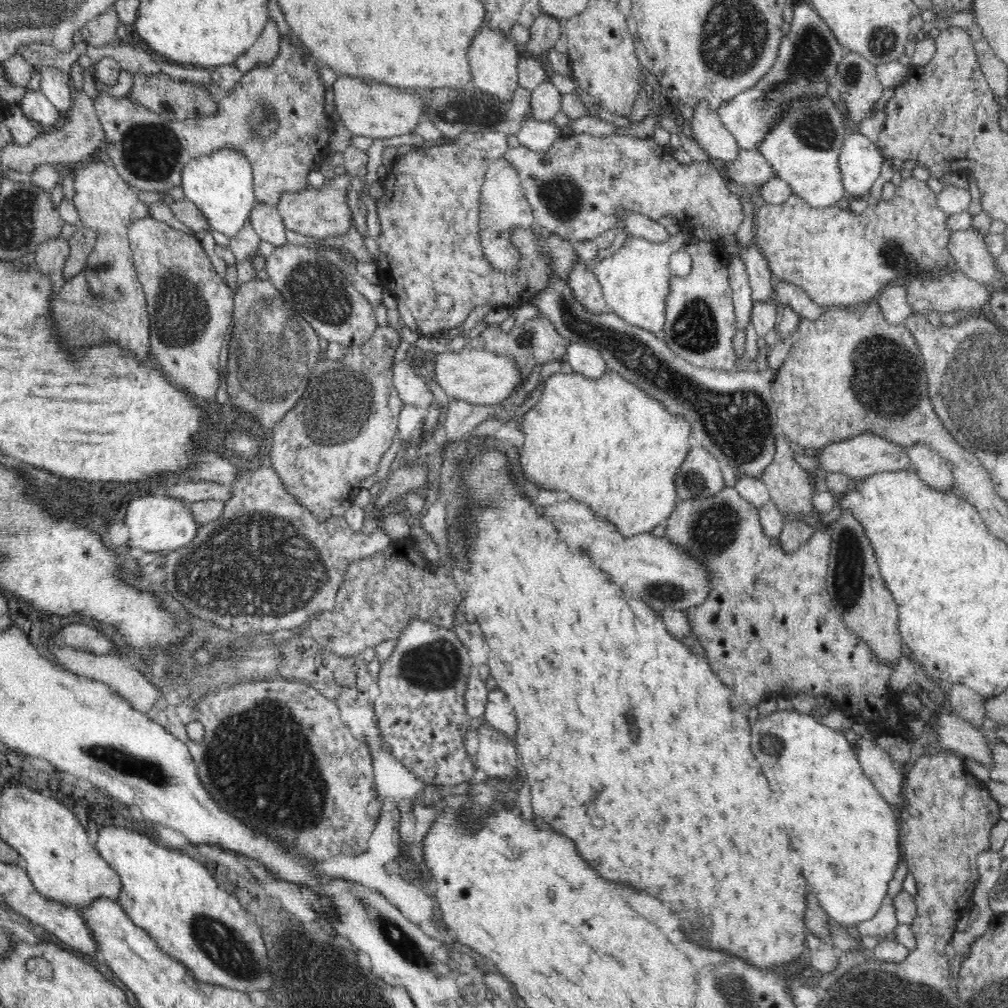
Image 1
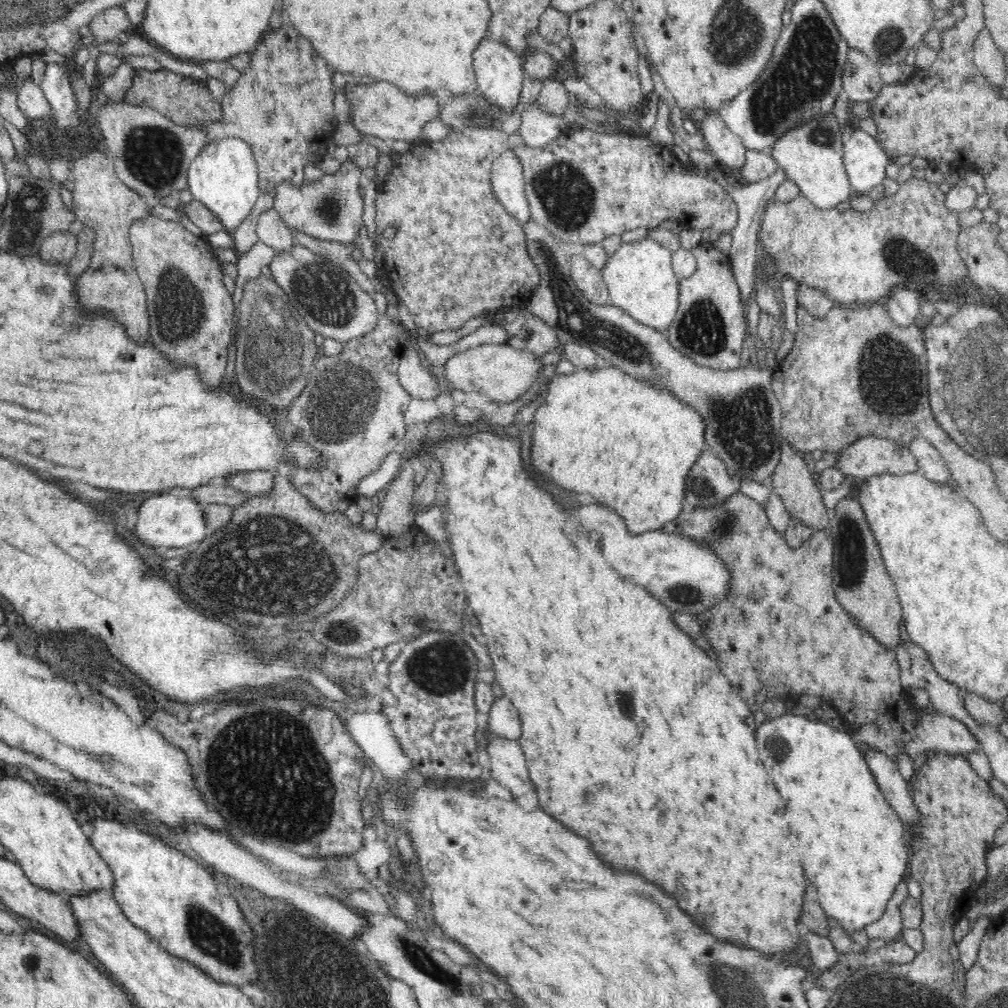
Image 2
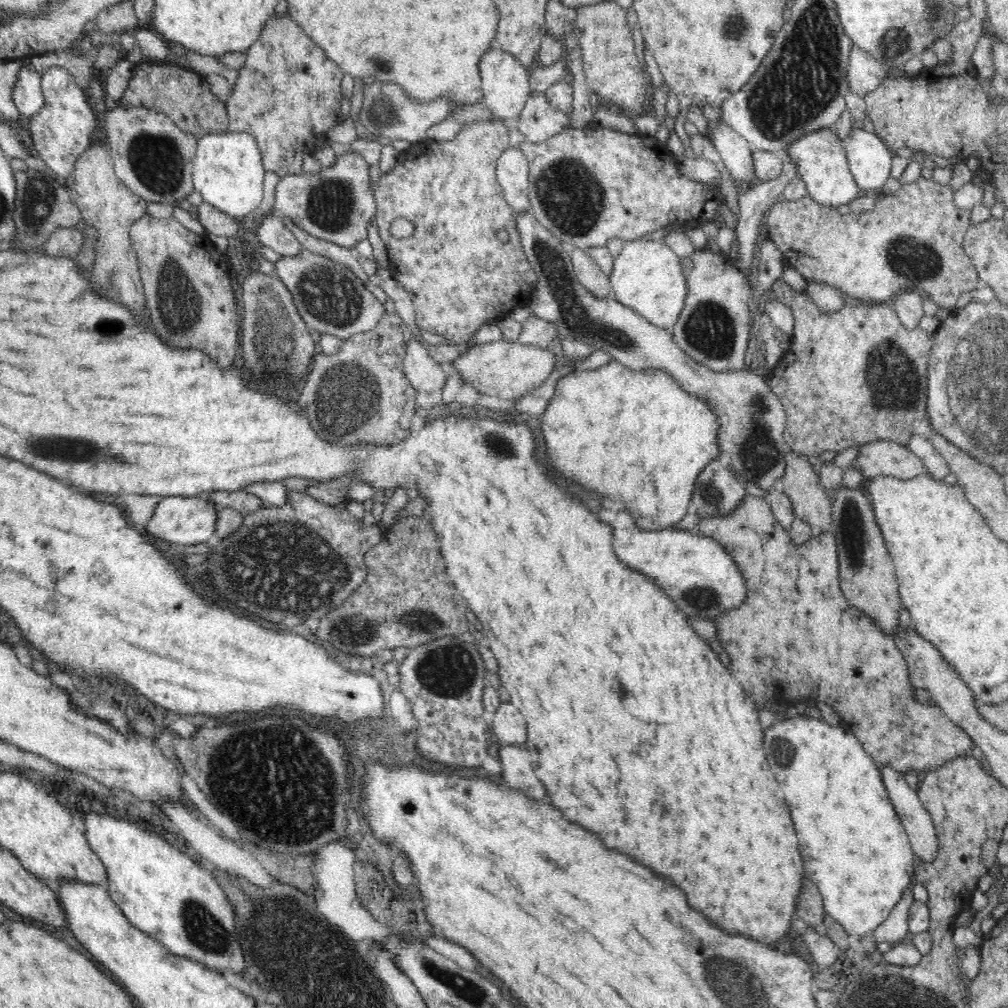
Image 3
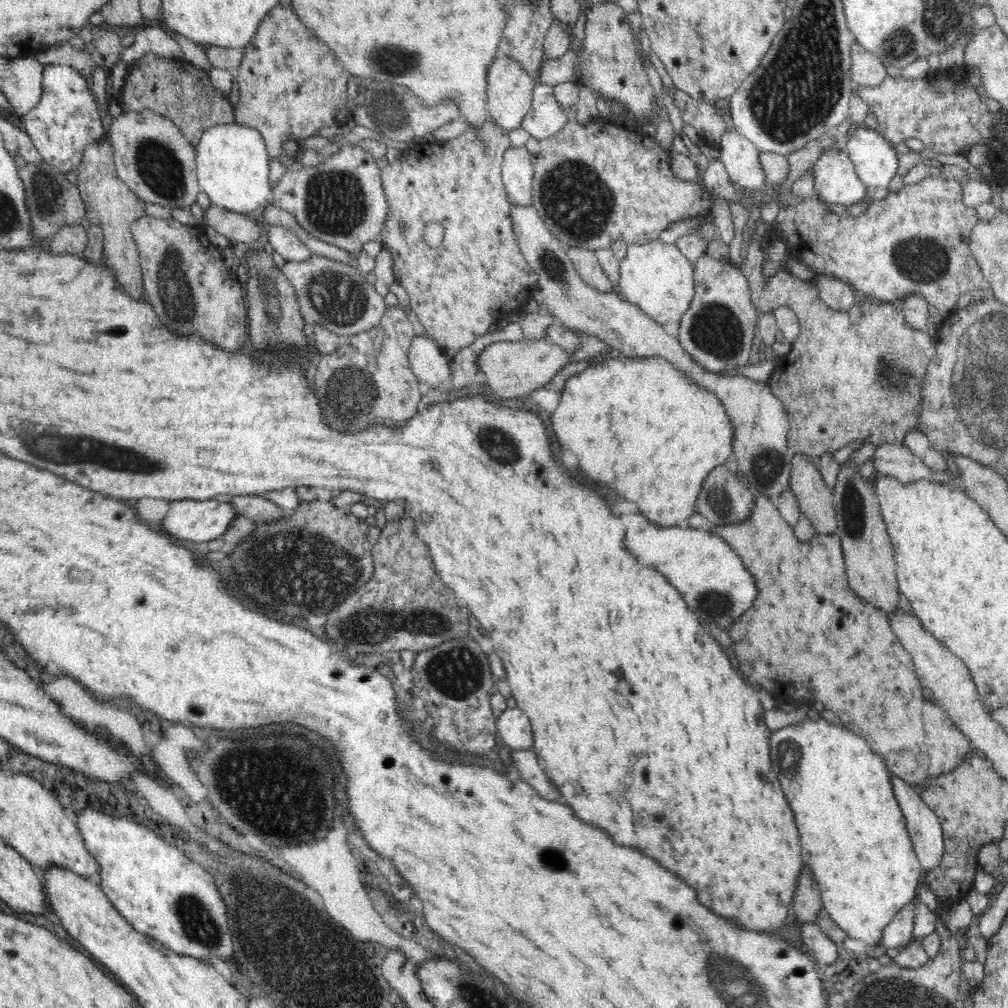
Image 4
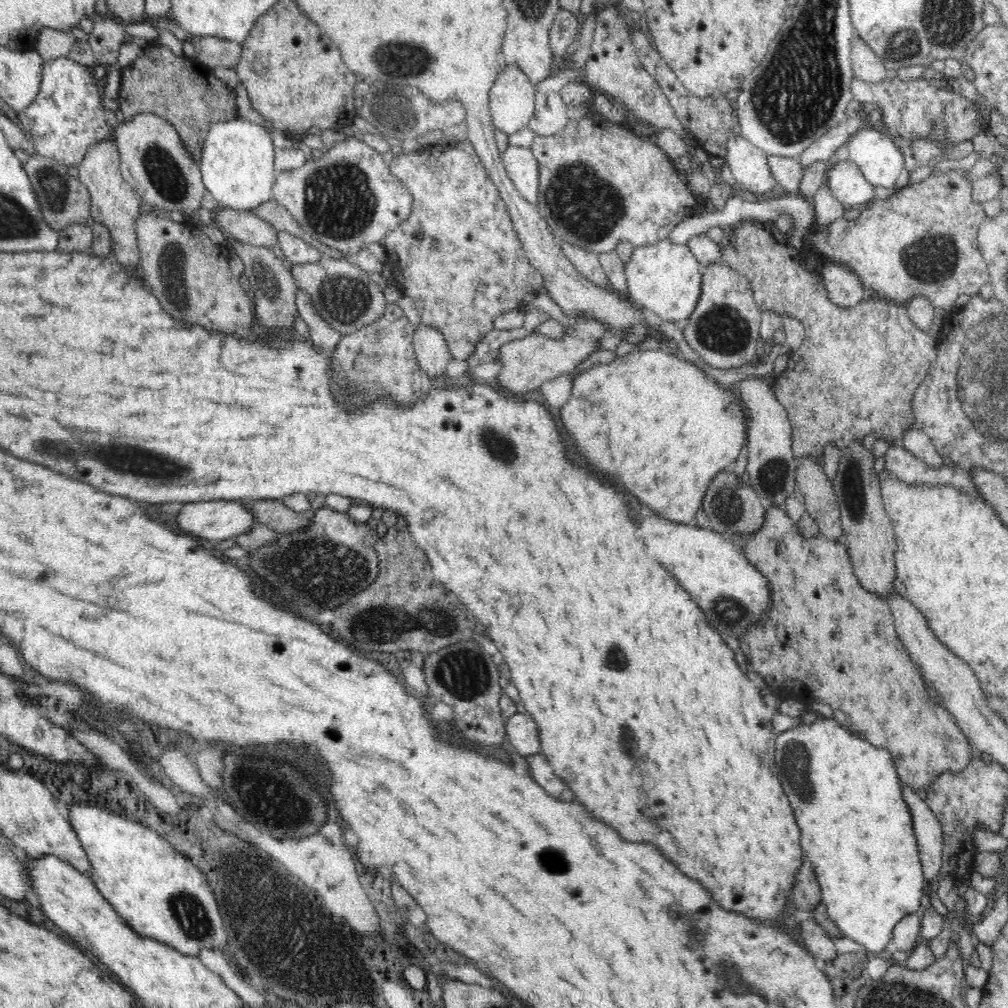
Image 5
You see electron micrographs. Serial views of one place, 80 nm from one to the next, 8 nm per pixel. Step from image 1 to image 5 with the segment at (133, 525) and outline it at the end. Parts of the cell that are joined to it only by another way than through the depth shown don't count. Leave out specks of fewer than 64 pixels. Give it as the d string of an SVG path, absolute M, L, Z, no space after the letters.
M241 501L188 502L176 517L180 532L202 540L230 540L256 523Z

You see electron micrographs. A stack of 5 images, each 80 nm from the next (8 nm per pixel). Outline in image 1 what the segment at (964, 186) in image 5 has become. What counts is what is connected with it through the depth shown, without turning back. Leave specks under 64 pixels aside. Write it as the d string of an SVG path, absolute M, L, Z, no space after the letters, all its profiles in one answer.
M909 177L901 180L901 183L897 187L896 194L894 194L892 198L889 198L888 200L882 198L882 200L877 204L869 205L865 211L860 212L859 214L851 210L836 207L835 205L824 208L816 208L810 205L804 197L794 194L786 198L782 204L761 202L754 212L756 236L755 243L767 260L772 276L776 276L776 278L779 278L782 281L788 281L789 283L794 283L802 287L802 289L810 295L810 298L814 301L814 303L826 306L827 309L832 306L859 306L874 300L884 286L895 283L903 283L908 279L918 277L920 275L928 274L930 272L938 272L938 270L948 270L948 268L952 269L955 267L952 255L950 255L950 251L948 251L948 240L950 240L952 232L947 223L948 218L949 215L942 212L940 207L936 205L936 192L933 192L930 189L928 183L926 183L926 181L914 179L914 177Z

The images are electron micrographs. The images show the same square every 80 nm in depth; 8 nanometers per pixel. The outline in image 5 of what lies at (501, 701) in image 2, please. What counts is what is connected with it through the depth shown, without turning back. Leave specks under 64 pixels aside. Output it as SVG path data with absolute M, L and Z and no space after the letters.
M514 713L506 718L507 744L523 757L541 754L536 721L531 716Z

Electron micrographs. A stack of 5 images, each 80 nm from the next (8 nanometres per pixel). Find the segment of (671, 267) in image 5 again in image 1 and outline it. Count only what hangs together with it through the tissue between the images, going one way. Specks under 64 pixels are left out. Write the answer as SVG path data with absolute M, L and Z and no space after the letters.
M678 231L668 242L652 242L640 237L628 238L615 252L593 265L593 272L601 284L609 310L629 325L662 335L666 320L666 296L670 292L670 257L697 235L693 231Z

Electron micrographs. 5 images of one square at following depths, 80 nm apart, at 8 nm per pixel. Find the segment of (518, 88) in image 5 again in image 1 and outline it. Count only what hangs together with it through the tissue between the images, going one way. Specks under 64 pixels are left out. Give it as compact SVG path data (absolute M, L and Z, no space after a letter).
M482 26L468 46L468 64L471 70L471 83L476 89L492 94L501 102L509 102L512 92L518 88L518 62L521 57L520 48L509 37L499 30Z

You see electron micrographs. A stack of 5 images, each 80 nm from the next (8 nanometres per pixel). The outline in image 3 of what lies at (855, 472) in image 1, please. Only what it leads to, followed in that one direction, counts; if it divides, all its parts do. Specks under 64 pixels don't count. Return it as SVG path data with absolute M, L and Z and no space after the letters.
M874 440L865 442L862 446L858 446L859 455L853 461L851 468L859 468L866 480L872 477L892 476L900 480L911 480L919 475L929 477L928 469L924 468L924 463L920 460L906 445L899 442L888 440Z

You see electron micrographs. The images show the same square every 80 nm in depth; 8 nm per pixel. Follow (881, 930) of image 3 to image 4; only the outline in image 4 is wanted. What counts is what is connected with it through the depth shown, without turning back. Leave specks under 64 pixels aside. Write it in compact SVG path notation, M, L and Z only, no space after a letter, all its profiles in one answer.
M914 903L906 904L882 930L881 943L887 948L902 949L914 941Z

